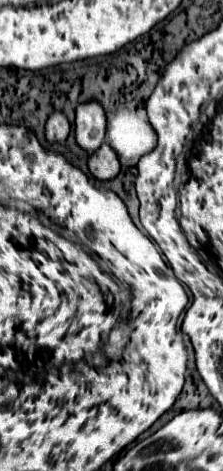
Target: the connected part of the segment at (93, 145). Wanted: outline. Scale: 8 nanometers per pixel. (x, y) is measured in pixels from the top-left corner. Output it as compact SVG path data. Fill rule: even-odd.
M96 101L82 103L76 107L76 125L74 125L76 143L88 155L92 155L104 143L106 133L104 127L106 127L106 115Z

